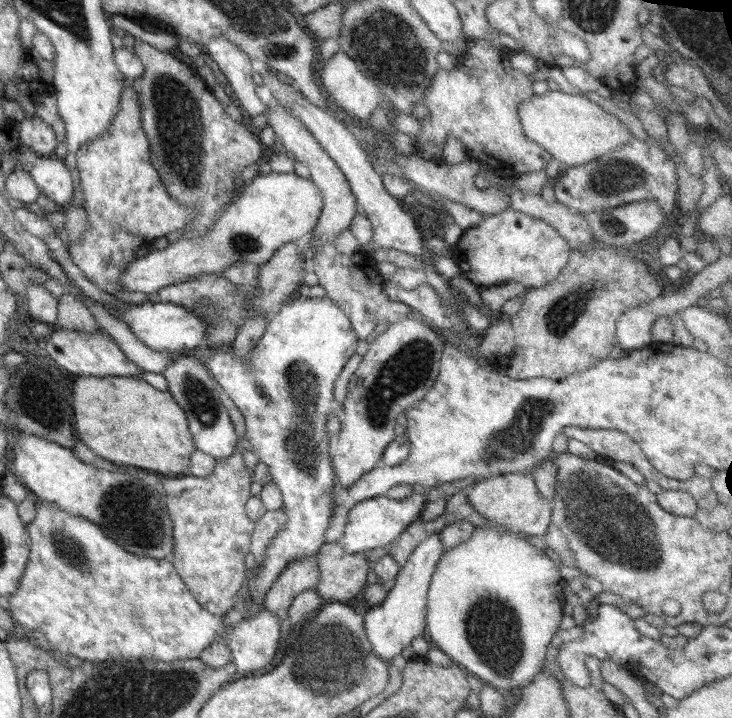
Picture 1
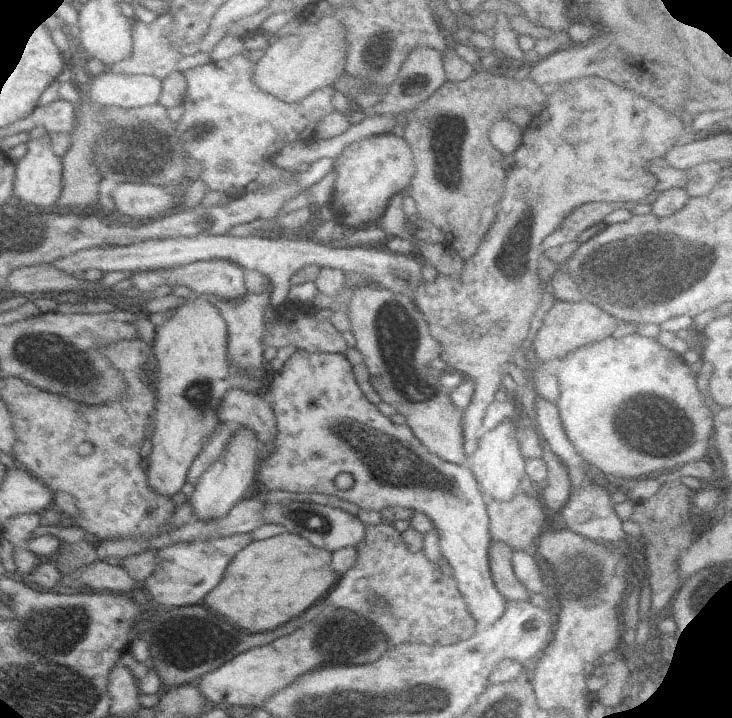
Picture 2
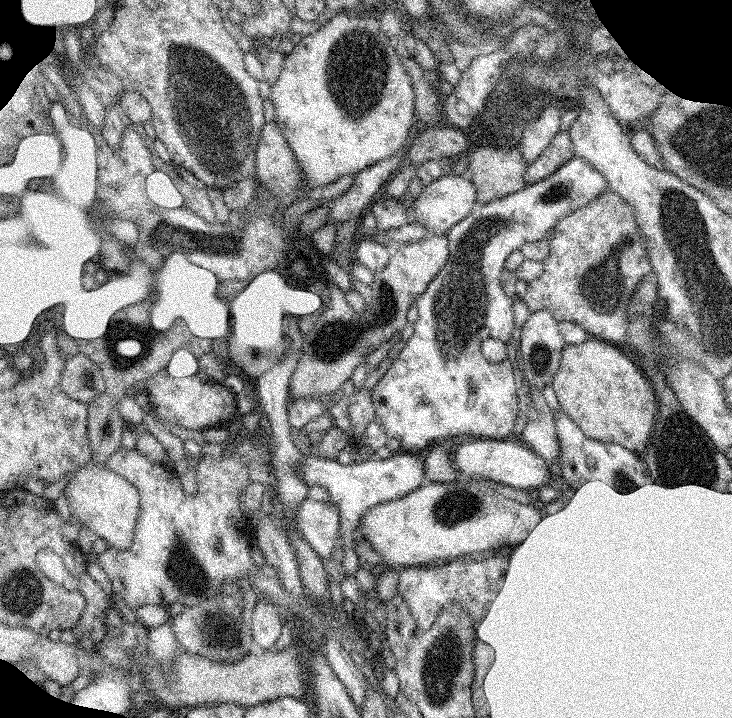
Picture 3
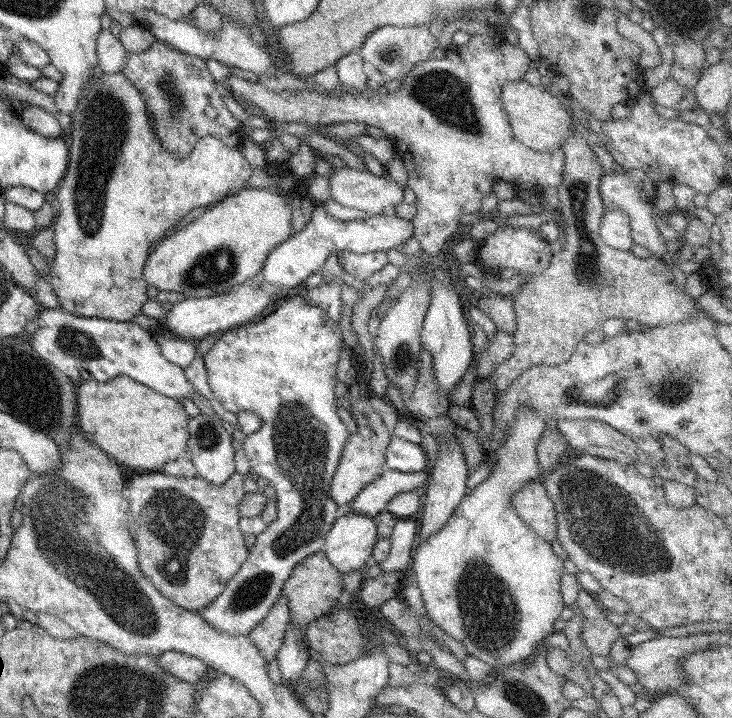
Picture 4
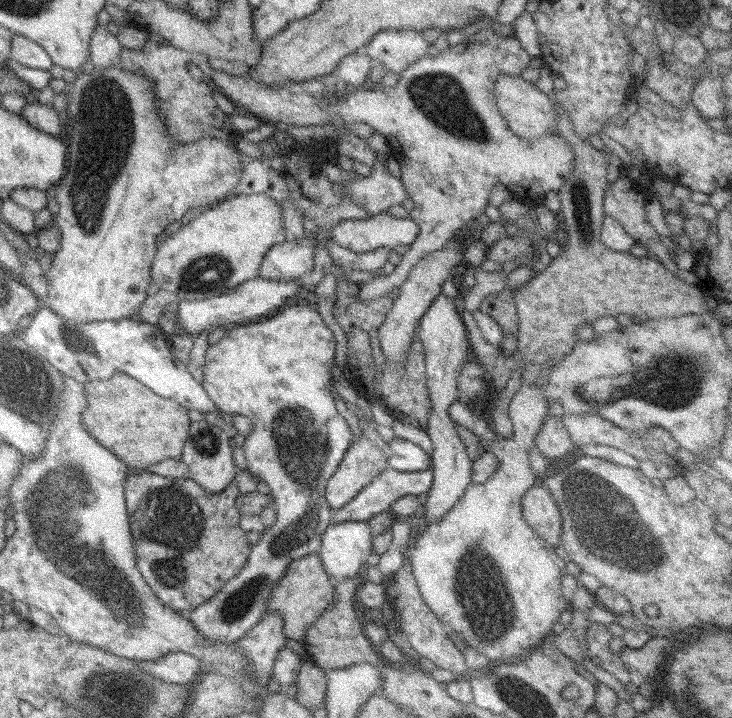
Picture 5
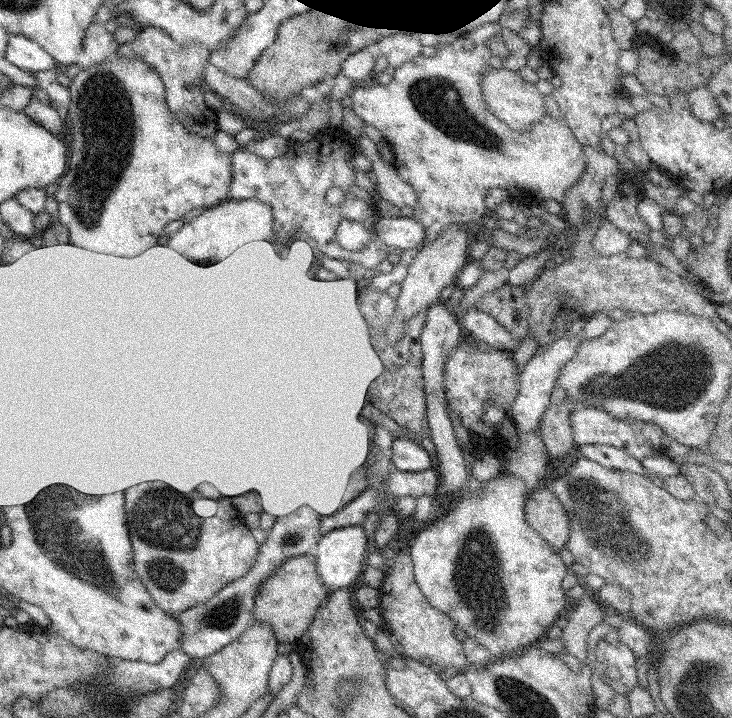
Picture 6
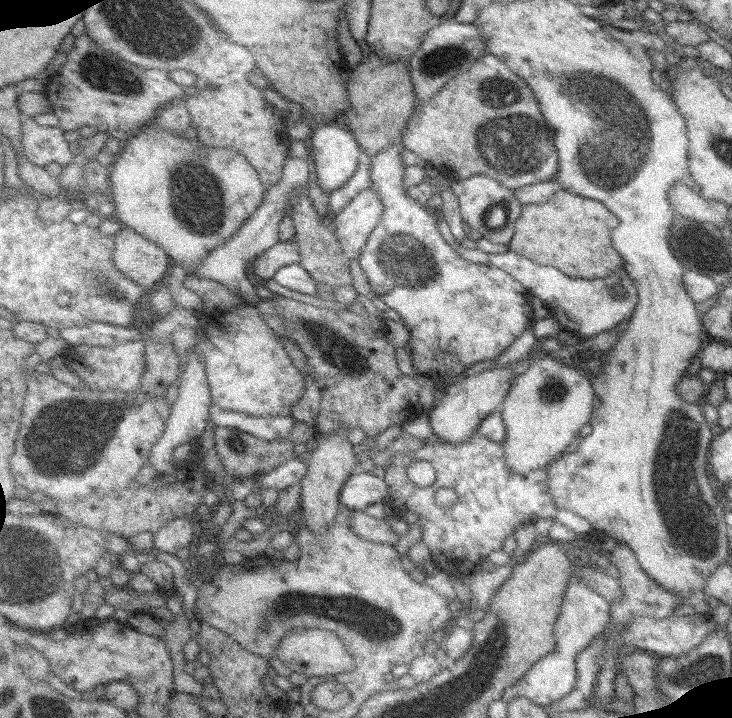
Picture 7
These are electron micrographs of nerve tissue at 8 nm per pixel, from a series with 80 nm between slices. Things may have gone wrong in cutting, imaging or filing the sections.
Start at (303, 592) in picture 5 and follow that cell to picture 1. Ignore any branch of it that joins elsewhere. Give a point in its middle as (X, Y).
(343, 575)

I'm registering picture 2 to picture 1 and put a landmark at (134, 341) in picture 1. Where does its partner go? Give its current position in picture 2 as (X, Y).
(208, 530)

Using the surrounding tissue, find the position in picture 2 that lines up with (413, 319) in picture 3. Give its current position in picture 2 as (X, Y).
(392, 414)

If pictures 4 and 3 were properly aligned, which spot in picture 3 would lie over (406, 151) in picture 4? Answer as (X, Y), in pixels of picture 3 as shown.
(246, 533)

